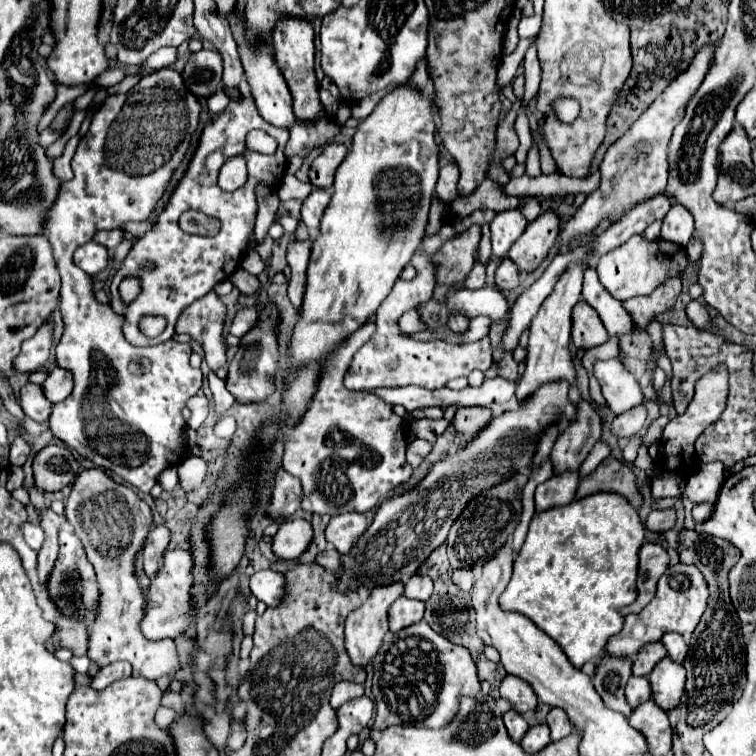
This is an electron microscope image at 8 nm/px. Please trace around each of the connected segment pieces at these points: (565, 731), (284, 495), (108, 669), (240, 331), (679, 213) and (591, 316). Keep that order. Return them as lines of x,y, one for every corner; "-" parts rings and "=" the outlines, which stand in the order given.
552,709
548,713
548,727
552,731
552,741
560,741
564,737
568,737
572,733
572,723
568,719
568,715
562,711
562,709
=
282,467
276,471
272,481
274,481
274,489
272,489
272,497
270,497
268,517
274,521
290,519
300,509
300,503
304,497
302,485
296,477
286,473
=
116,661
116,663
110,663
110,665
102,667
98,671
98,675
92,677
90,687
92,689
104,689
110,683
114,683
114,681
118,681
122,677
128,677
128,675
132,675
132,667
126,661
=
246,307
246,309
240,309
238,315
234,317
232,321
232,327
230,327
230,333
236,335
236,337
244,337
250,329
254,329
258,321
258,315
256,315
256,307
=
682,205
670,207
668,215
662,221
662,239
686,247
692,237
692,231
694,231
694,221
688,209
682,209
=
578,301
572,313
572,343
578,349
590,349
602,345
606,339
608,333
598,313
586,301

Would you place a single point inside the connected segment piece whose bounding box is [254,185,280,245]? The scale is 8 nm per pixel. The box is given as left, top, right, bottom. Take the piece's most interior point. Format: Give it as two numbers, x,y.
268,202

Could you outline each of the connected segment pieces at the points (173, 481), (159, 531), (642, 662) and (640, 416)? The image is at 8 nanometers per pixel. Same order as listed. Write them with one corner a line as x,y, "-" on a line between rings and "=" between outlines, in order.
170,467
168,471
164,471
160,475
160,485
164,491
172,491
178,485
178,475
176,475
176,467
=
158,525
144,541
142,563
144,563
144,571
150,579
154,579
156,571
160,571
160,567
162,567
162,559
164,559
168,541
170,541
170,533
164,525
=
658,641
658,643
652,643
652,645
646,645
644,649
640,649
640,653
638,653
636,661
634,661
632,673
638,675
638,677
644,677
644,675
648,675
648,673
656,667
656,663
658,663
660,659
664,659
664,657
666,657
666,649
664,649
664,645
662,645
660,641
=
640,405
640,407
634,407
634,409
618,415
612,421
610,431
616,437
632,437
644,427
644,421
646,421
646,409
644,409
644,405

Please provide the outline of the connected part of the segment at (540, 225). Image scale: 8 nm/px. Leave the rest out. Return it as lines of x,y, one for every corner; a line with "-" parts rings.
548,209
536,221
528,223
528,229
520,235
516,245
508,251
508,257
516,263
516,267
524,273
536,271
536,267
546,259
550,247
556,241
560,231
558,215

